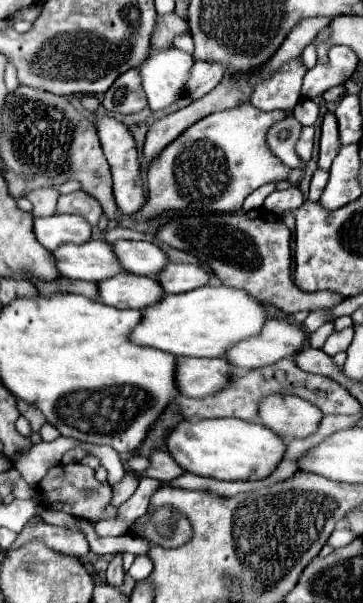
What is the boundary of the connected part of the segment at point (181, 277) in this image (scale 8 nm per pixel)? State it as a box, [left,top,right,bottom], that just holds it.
[156,263,210,293]

